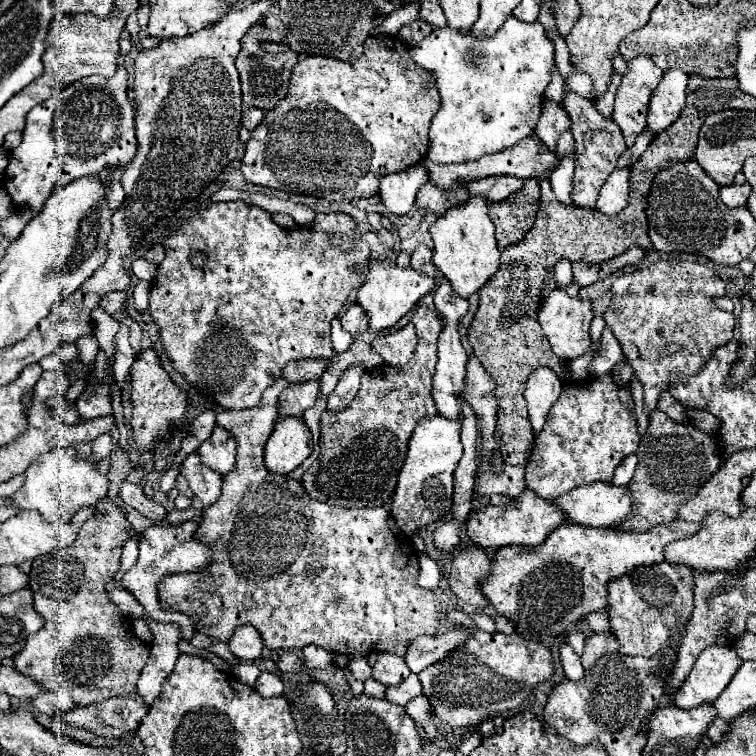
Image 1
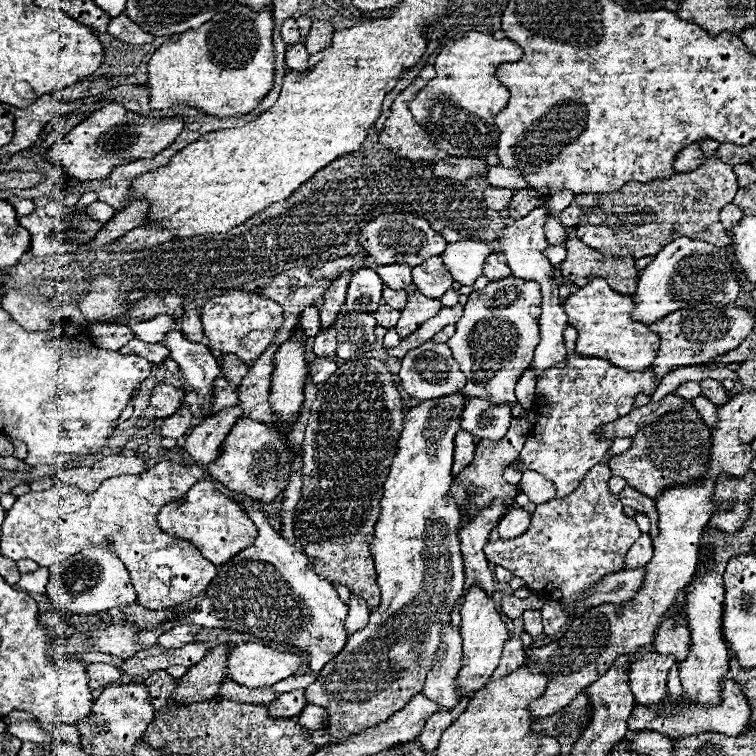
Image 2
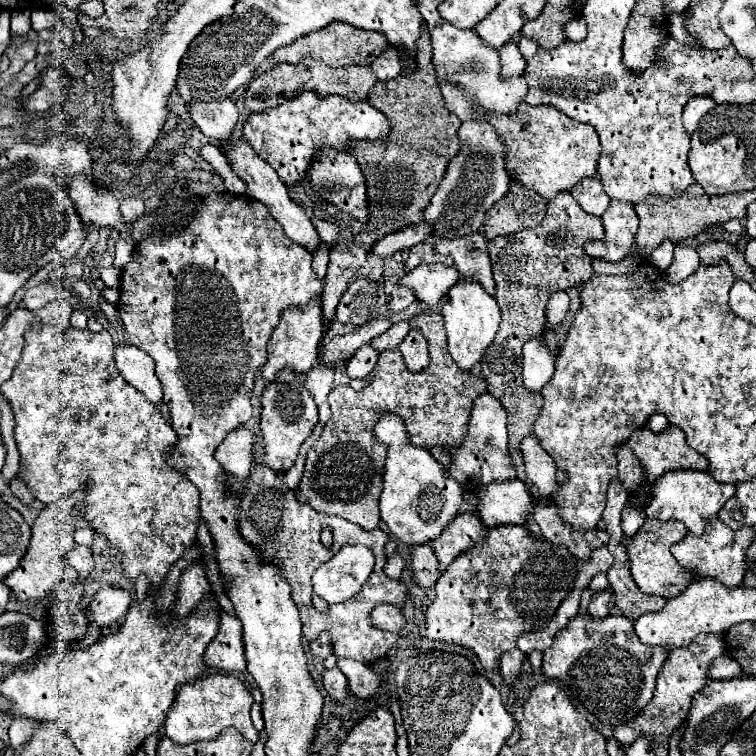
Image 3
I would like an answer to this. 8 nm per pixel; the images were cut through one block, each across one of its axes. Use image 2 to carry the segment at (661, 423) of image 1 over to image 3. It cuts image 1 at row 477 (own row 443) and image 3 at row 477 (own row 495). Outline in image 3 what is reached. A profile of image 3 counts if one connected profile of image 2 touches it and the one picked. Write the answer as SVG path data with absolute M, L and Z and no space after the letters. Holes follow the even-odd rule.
M668 424L658 434L648 430L648 428L638 428L638 430L632 432L632 436L628 438L626 444L630 446L630 450L634 452L634 456L638 458L638 462L644 470L644 484L638 486L638 490L628 496L628 504L632 504L634 508L640 508L640 510L644 510L650 504L656 478L660 478L668 472L674 472L674 470L708 470L708 460L704 456L700 456L696 450L692 450L686 442L684 432L678 426L672 426L672 424Z

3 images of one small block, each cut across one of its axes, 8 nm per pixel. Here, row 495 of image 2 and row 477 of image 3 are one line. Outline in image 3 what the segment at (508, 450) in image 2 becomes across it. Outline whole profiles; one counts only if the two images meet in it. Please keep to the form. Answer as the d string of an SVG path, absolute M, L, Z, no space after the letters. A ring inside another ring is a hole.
M480 394L474 400L472 416L468 422L468 436L458 452L452 452L450 476L460 482L466 492L478 492L482 486L492 482L506 482L516 478L514 464L508 454L508 432L506 432L506 410L492 394Z

